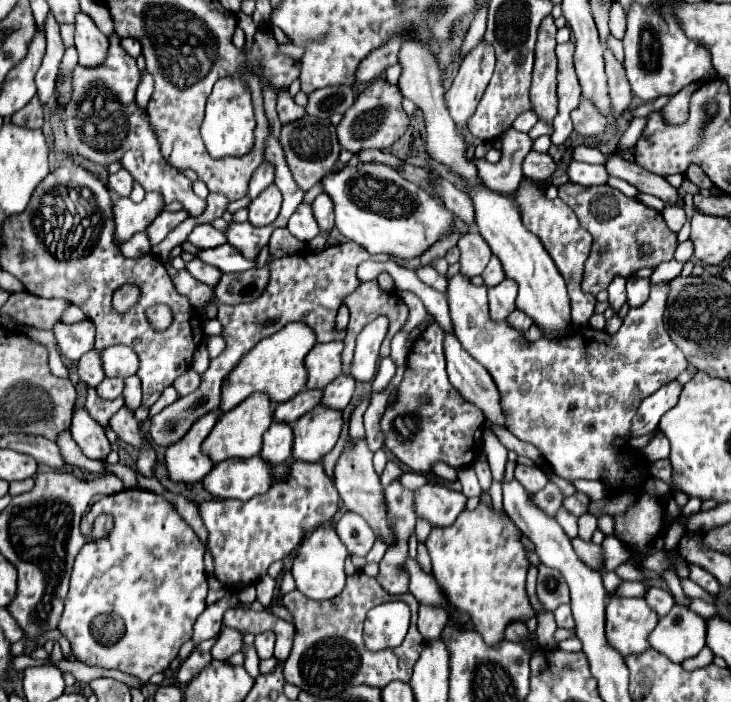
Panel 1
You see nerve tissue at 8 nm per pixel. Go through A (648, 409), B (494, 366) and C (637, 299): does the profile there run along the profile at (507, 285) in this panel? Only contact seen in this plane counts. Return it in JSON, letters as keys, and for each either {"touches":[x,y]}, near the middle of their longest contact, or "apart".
{"A":"apart","B":{"touches":[487,309]},"C":"apart"}

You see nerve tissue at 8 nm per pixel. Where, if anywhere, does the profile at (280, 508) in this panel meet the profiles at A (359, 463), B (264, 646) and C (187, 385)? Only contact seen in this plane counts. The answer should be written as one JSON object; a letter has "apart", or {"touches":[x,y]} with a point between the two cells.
{"A":{"touches":[336,490]},"B":"apart","C":"apart"}

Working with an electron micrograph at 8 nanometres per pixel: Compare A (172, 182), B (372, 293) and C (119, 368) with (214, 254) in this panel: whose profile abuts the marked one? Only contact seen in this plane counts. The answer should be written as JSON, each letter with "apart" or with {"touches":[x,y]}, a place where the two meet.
{"A":"apart","B":"apart","C":"apart"}

